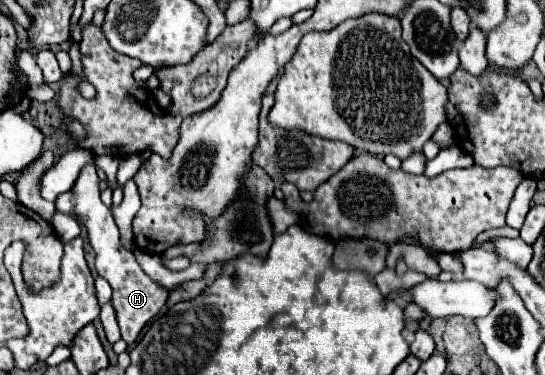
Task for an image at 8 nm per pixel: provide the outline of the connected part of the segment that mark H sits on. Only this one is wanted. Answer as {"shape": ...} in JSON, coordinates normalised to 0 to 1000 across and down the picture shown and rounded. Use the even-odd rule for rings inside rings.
{"shape":[[[163,435],[149,451],[138,493],[123,509],[112,515],[105,525],[105,557],[138,579],[145,595],[152,595],[163,616],[163,648],[178,675],[178,728],[189,739],[204,760],[207,771],[207,792],[204,792],[204,813],[215,835],[215,861],[222,877],[222,904],[229,915],[244,915],[259,877],[295,829],[295,819],[303,813],[310,776],[281,749],[262,717],[259,707],[248,696],[248,680],[240,669],[233,669],[222,643],[218,643],[218,611],[207,589],[207,573],[200,563],[200,552],[189,547],[185,525],[182,525],[182,472],[174,461],[174,440]]]}

